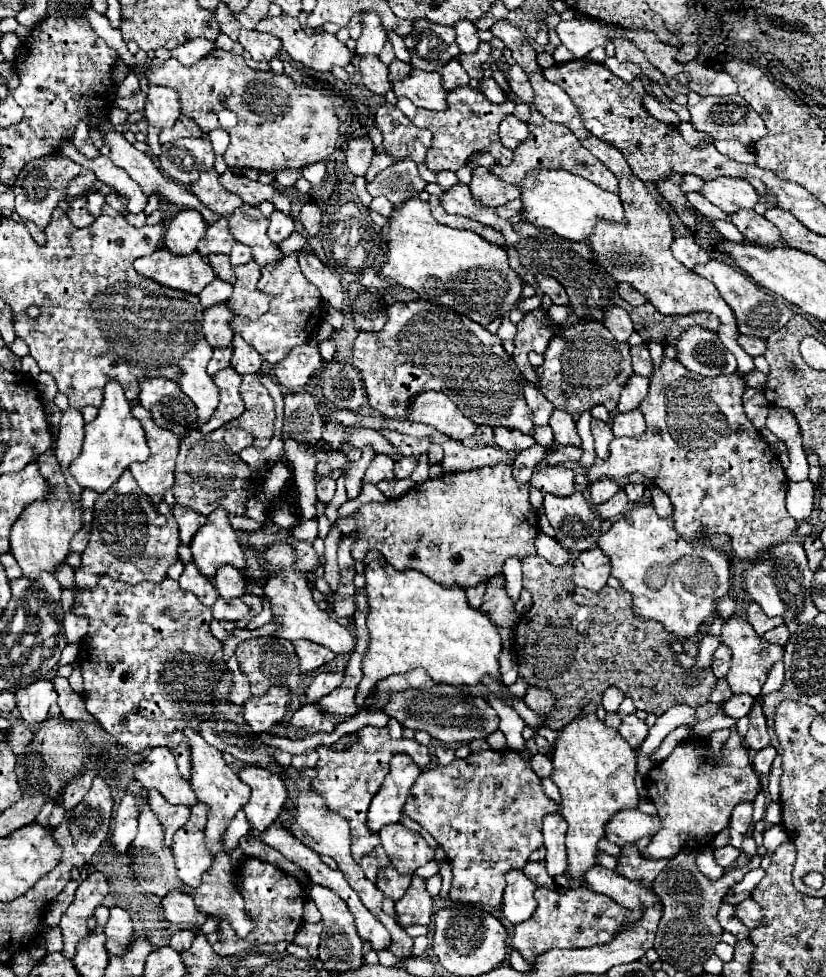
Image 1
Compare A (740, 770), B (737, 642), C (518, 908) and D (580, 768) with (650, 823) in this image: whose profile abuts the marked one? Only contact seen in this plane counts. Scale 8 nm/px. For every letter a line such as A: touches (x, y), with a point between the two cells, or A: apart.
A: touches (661, 823)
B: apart
C: apart
D: touches (614, 816)

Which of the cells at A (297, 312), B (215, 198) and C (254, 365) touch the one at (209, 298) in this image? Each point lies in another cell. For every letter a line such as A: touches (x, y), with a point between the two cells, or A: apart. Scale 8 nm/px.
A: apart
B: apart
C: apart

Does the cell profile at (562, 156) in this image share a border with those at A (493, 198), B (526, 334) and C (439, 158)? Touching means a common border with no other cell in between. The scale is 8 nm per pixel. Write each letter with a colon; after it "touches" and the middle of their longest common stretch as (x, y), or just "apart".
A: touches (502, 178)
B: apart
C: touches (510, 161)

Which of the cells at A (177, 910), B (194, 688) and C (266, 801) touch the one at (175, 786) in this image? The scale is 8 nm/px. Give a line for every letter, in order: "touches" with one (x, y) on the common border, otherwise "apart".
A: apart
B: touches (175, 759)
C: apart

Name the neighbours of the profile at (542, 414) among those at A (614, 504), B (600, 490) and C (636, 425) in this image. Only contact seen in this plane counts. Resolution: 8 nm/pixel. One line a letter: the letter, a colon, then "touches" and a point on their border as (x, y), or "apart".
A: apart
B: apart
C: apart

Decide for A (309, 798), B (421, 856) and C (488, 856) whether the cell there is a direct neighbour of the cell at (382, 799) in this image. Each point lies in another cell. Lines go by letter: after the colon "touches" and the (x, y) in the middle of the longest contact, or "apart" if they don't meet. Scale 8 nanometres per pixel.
A: apart
B: touches (386, 824)
C: touches (410, 791)

